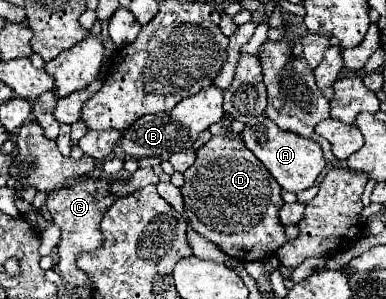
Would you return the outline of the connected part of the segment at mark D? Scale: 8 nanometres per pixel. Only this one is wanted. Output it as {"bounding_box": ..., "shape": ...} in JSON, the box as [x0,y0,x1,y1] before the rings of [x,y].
{"bounding_box":[181,137,287,261],"shape":[[[211,137],[197,151],[195,163],[183,175],[185,185],[181,193],[193,231],[215,243],[229,257],[261,261],[271,257],[287,241],[277,217],[283,205],[281,187],[241,139]]]}

